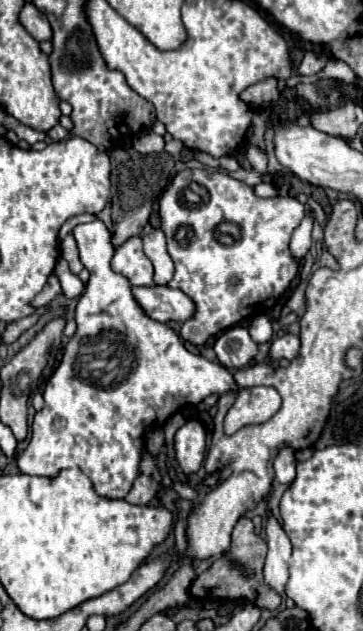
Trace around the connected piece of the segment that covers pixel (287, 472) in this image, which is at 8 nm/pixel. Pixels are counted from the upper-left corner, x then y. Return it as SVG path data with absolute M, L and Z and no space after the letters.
M284 447L276 461L274 461L274 469L276 469L276 481L278 483L286 483L290 485L296 477L296 459L294 459L294 451L290 447Z

